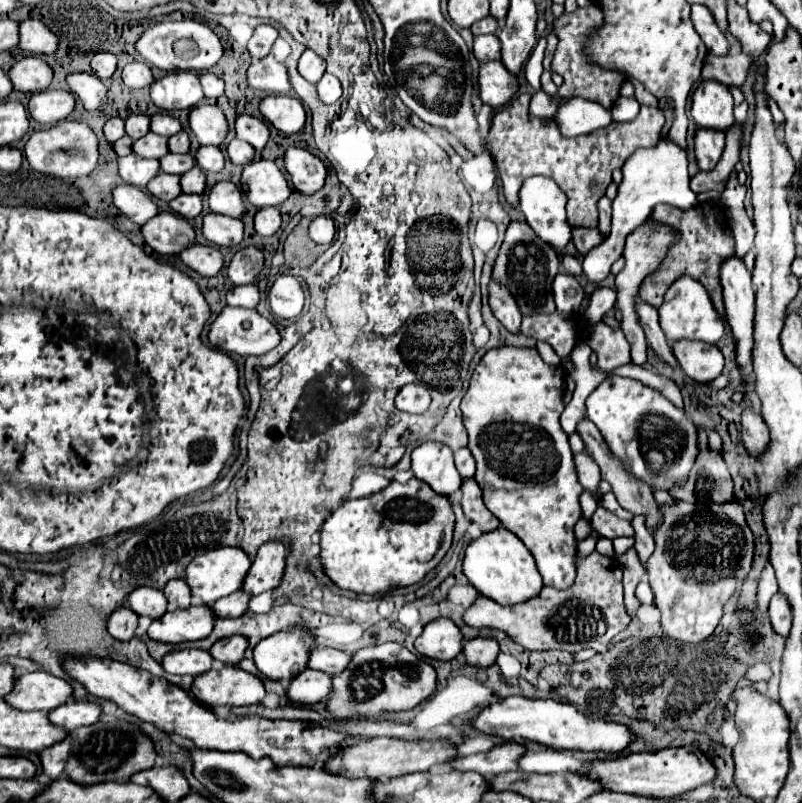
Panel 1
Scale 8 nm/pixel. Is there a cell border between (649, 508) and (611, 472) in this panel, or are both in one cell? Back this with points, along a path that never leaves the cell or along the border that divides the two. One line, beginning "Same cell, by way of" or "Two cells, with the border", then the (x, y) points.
Same cell, by way of (627, 495)

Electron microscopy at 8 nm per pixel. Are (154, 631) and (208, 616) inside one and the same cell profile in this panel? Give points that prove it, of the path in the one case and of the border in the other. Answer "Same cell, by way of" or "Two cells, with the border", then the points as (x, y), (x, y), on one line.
Same cell, by way of (180, 629)

